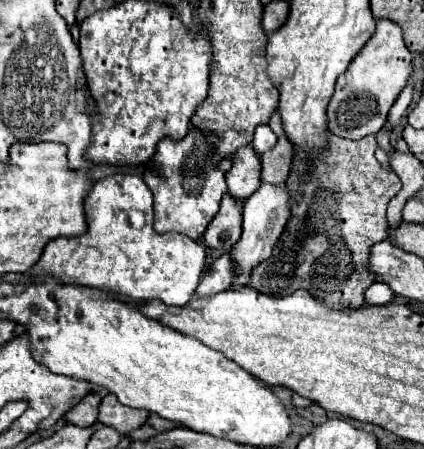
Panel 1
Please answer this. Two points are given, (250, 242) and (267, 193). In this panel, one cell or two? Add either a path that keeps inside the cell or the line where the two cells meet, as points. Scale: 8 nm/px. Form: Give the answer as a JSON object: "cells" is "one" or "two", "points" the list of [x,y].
{"cells":"one","points":[[260,217]]}

